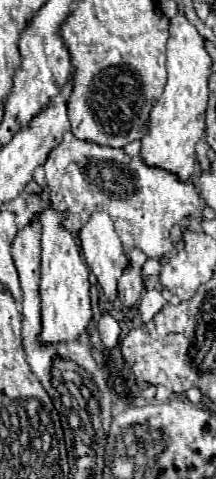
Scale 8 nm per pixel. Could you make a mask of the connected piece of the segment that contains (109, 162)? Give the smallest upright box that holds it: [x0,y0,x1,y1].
[44,132,200,259]

